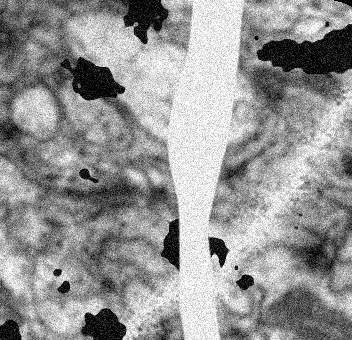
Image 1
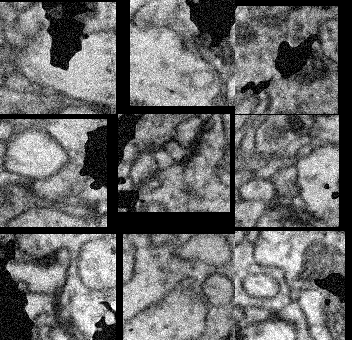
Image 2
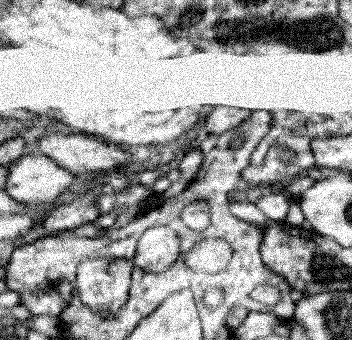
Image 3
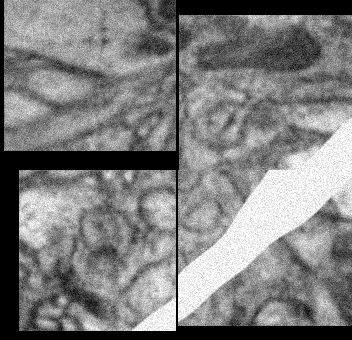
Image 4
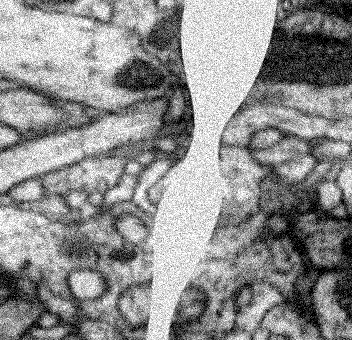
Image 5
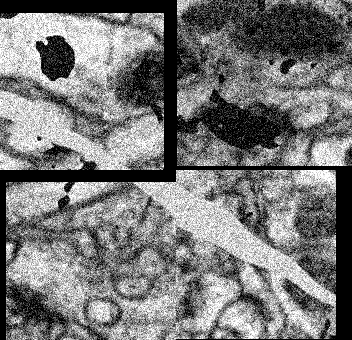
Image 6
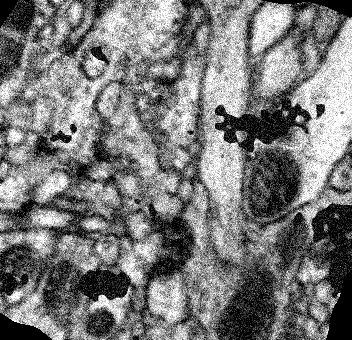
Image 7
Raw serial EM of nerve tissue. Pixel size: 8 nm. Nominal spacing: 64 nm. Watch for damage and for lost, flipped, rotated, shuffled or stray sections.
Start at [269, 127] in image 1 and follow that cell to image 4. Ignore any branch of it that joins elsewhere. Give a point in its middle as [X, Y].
[202, 99]

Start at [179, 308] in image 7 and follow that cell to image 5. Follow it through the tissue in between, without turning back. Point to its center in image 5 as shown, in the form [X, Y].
[333, 150]

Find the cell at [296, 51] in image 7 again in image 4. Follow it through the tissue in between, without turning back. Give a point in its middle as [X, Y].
[55, 84]

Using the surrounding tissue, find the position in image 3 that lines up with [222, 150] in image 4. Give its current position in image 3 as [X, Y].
[242, 172]

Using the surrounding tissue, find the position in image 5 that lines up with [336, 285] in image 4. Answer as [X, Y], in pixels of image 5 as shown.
[344, 287]

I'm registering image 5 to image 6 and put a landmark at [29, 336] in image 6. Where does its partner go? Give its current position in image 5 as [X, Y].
[8, 317]

